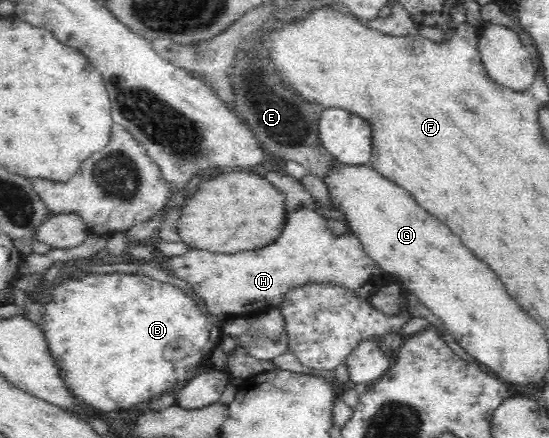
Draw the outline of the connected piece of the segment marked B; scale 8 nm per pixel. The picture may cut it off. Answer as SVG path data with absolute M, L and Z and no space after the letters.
M114 270L111 274L91 273L82 278L68 278L64 283L53 287L50 291L49 298L45 300L46 311L43 317L43 324L40 326L45 333L47 347L51 352L51 357L59 369L59 375L65 382L65 385L73 391L73 395L78 397L82 403L100 409L100 411L114 411L114 409L125 409L132 405L138 405L147 399L154 399L166 393L168 389L174 387L182 380L186 380L188 369L194 364L202 363L213 353L214 342L217 336L216 327L218 321L210 313L201 310L202 305L198 302L197 297L189 297L182 289L175 284L165 283L152 279L146 275L119 273Z

